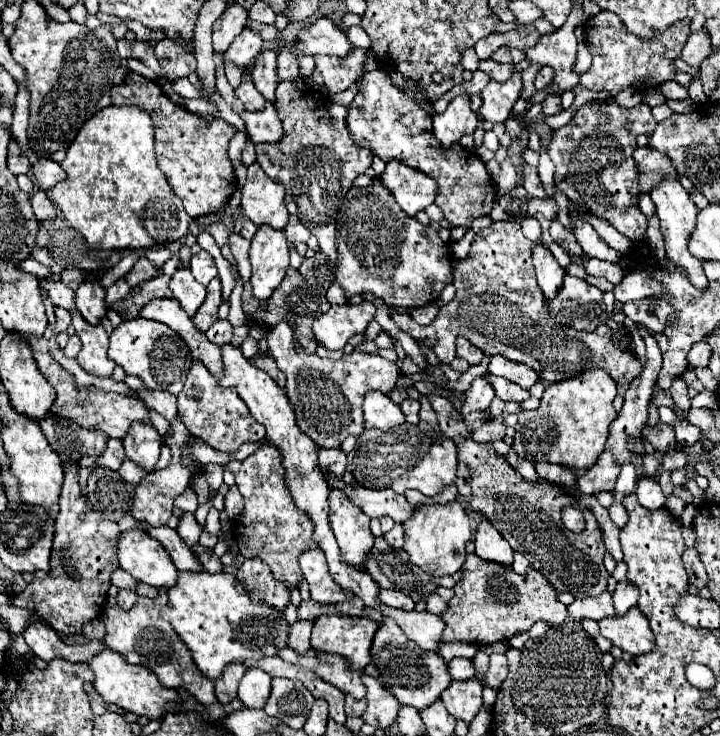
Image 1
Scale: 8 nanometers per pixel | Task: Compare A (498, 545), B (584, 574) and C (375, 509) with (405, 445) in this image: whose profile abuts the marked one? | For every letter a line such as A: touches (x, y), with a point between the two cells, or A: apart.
A: apart
B: touches (454, 443)
C: touches (381, 489)

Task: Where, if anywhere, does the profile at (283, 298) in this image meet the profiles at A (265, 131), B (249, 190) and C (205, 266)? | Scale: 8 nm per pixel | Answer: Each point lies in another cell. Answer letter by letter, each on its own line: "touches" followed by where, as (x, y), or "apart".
A: apart
B: apart
C: apart

